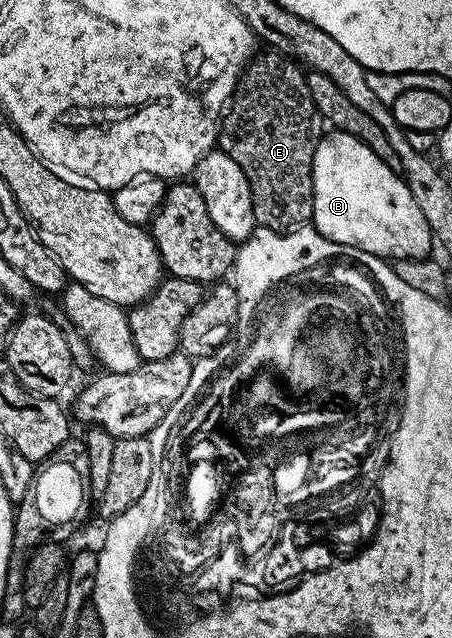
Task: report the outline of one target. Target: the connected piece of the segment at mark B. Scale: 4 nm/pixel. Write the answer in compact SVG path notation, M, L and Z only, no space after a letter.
M329 131L323 137L314 154L312 167L314 182L314 210L310 224L326 239L343 245L345 249L366 250L375 256L382 256L392 262L397 260L422 260L429 255L434 245L434 237L426 218L422 218L422 210L418 210L418 202L414 202L414 194L410 194L408 184L397 169L391 168L370 146L358 142L345 132Z

